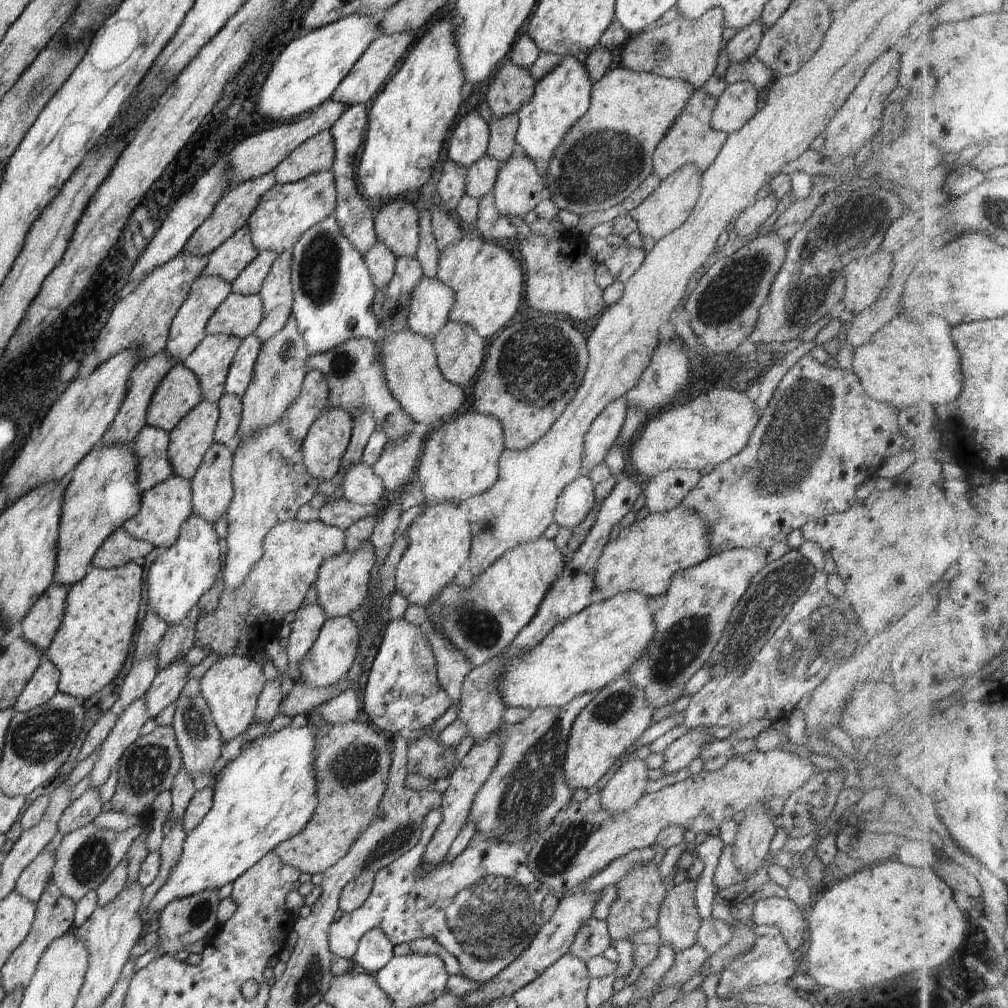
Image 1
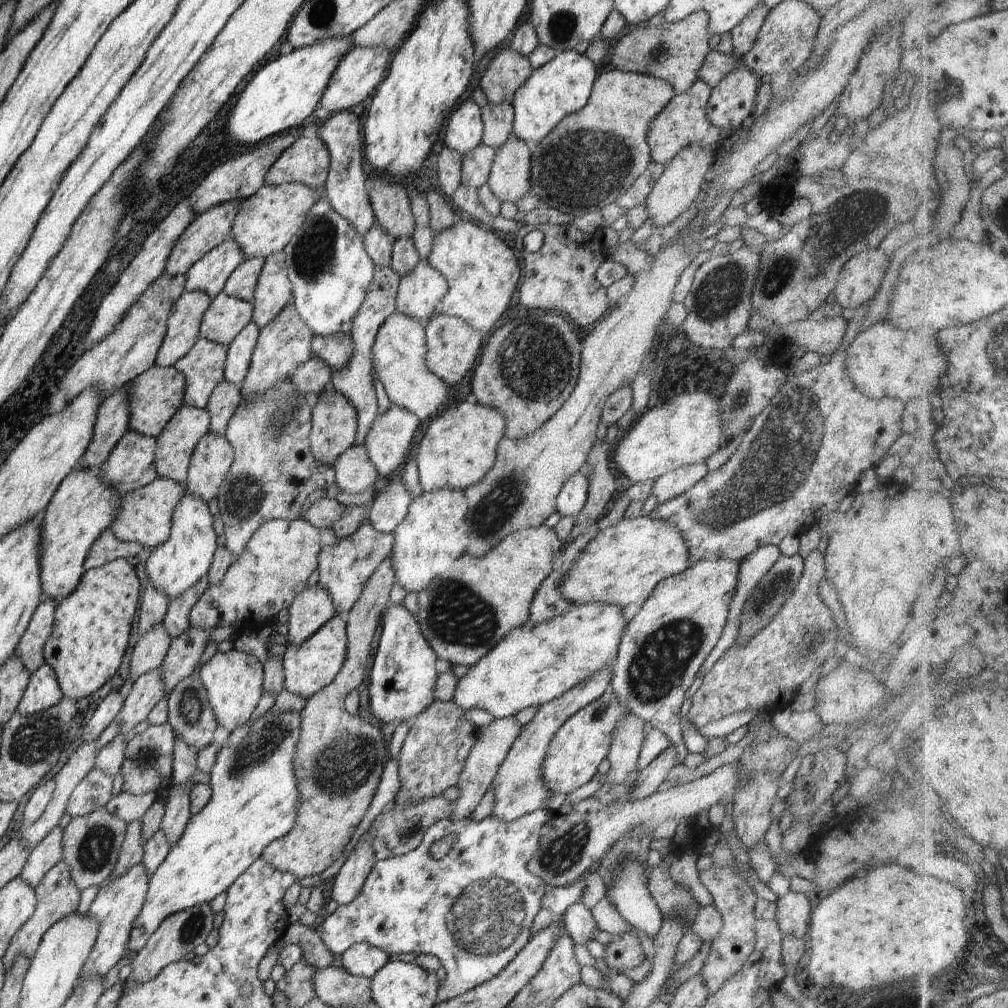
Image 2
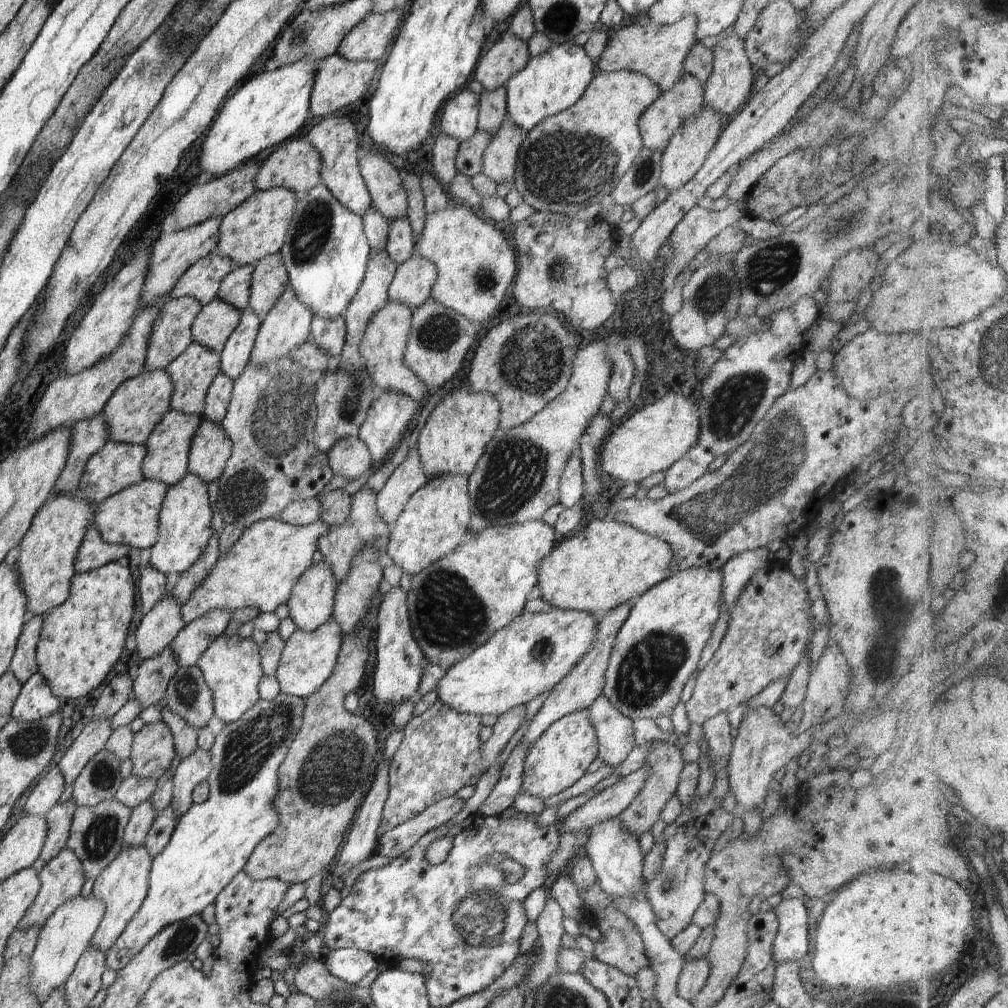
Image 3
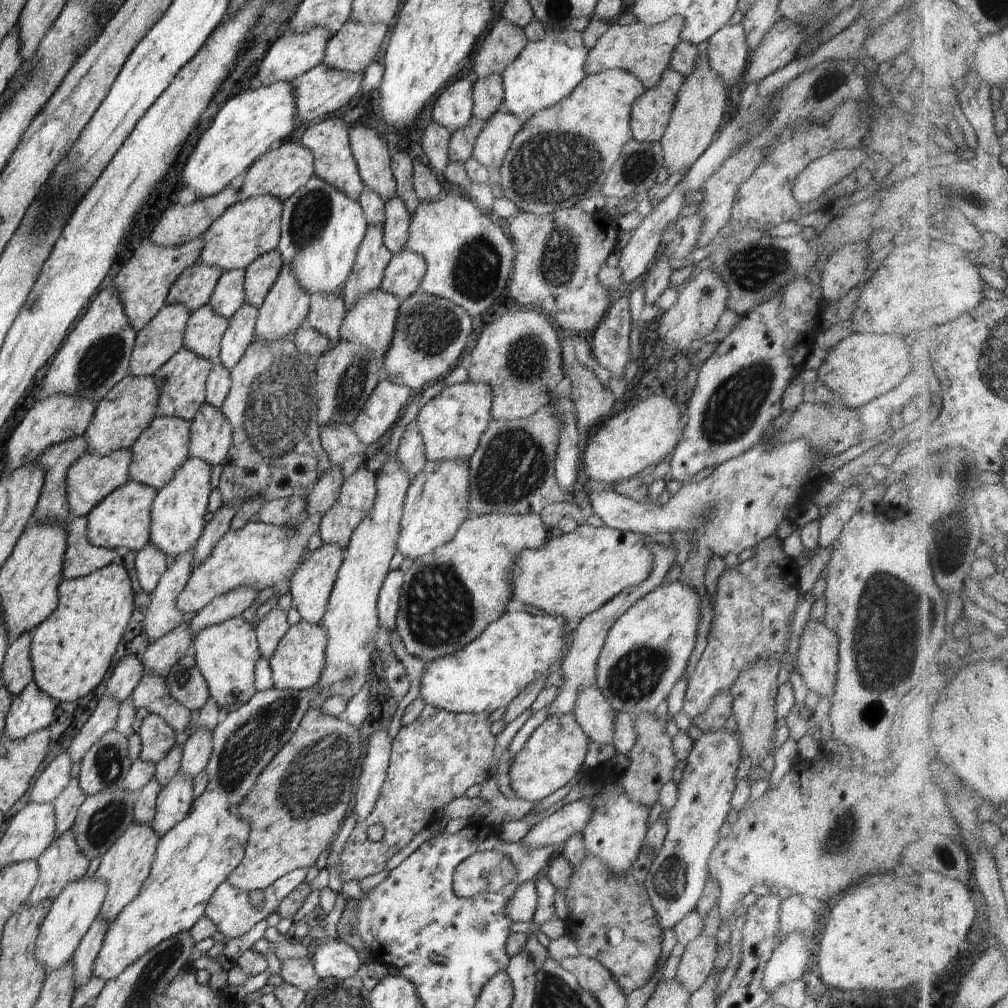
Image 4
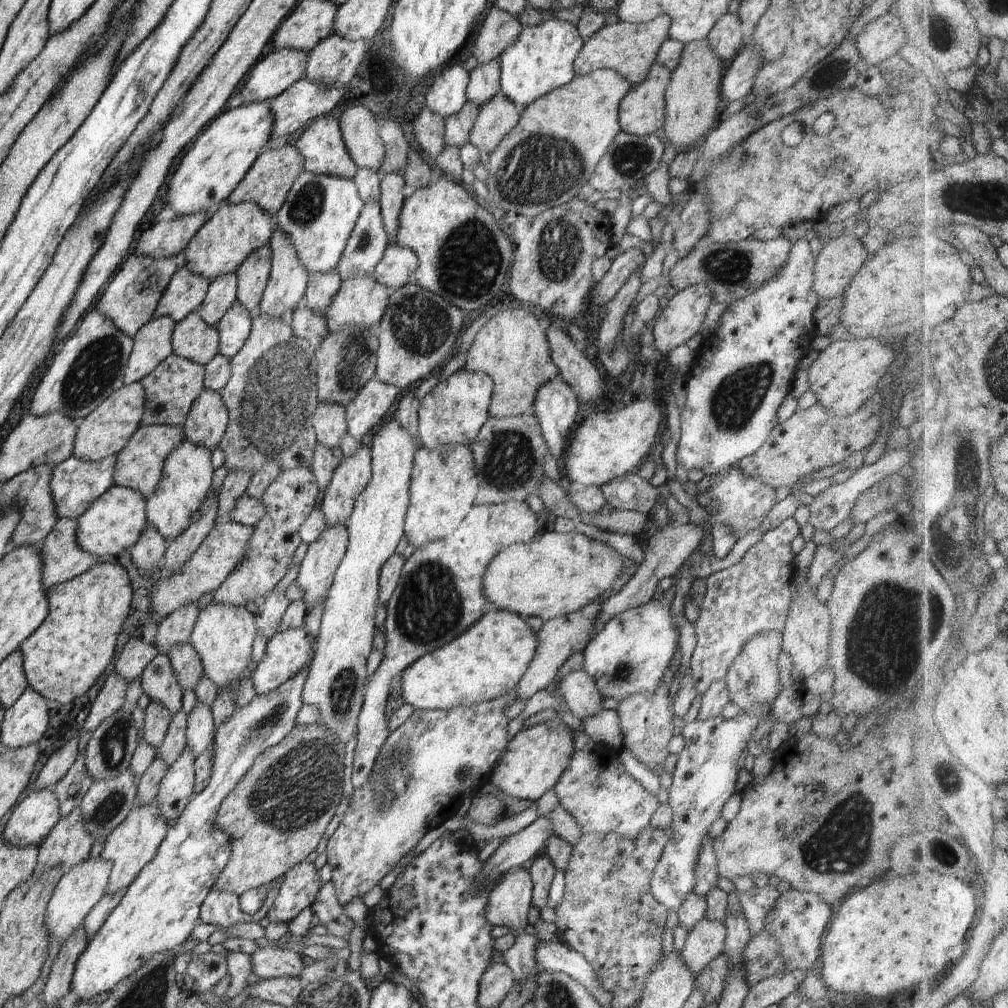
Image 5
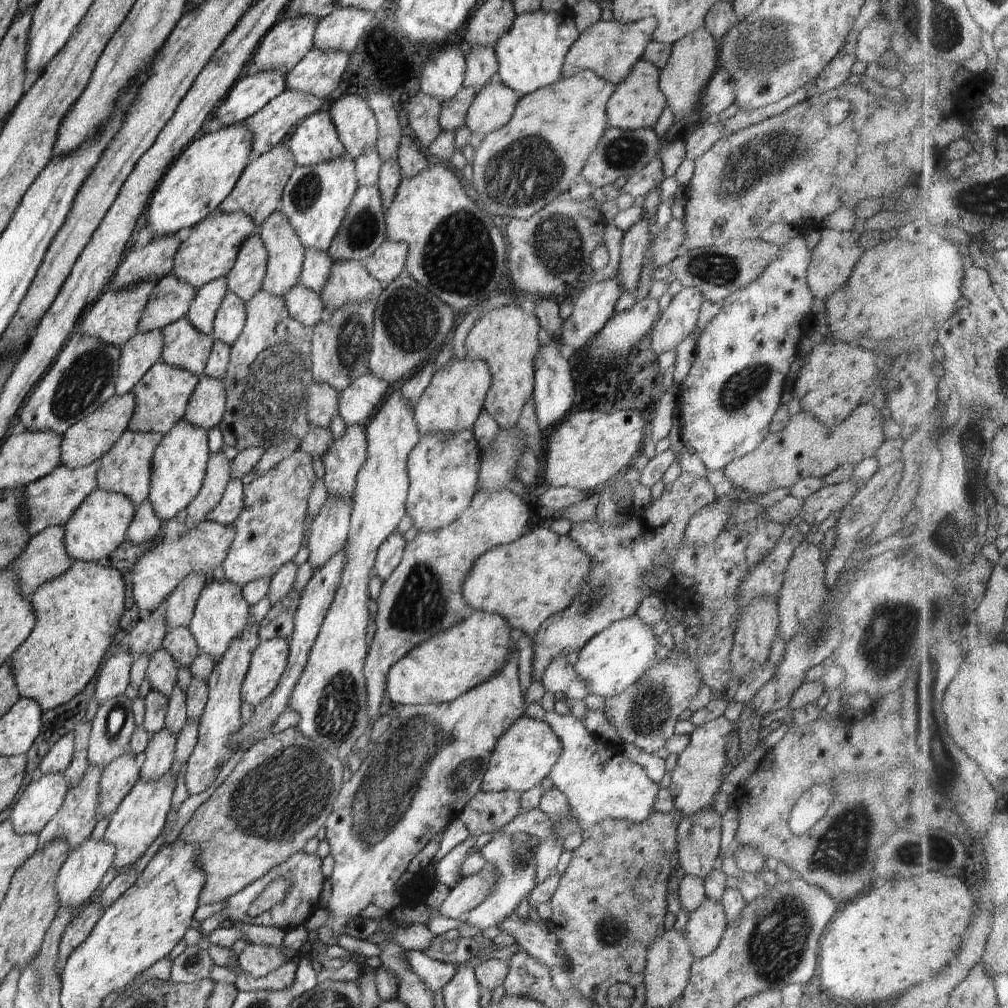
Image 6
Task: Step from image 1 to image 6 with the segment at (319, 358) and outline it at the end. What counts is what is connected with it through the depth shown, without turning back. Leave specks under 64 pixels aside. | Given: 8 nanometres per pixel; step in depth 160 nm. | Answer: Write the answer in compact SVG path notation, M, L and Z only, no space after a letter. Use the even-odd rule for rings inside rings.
M306 249L299 283L308 290L320 294L326 282L330 280L330 268L333 261L327 252L316 249Z

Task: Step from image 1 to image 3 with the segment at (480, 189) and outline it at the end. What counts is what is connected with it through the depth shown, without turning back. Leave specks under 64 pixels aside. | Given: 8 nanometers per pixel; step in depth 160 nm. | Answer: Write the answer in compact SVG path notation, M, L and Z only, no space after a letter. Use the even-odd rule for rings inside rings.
M477 130L469 139L459 144L455 158L457 172L469 179L482 170L482 154L490 142L491 136L483 130Z

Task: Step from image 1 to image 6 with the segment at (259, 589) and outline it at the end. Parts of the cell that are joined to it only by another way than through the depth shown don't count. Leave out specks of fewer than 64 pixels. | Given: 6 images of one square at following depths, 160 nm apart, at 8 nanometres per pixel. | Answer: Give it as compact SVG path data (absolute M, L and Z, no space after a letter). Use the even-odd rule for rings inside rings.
M210 520L204 521L194 526L194 530L165 538L162 542L156 542L152 550L144 553L140 560L134 562L130 570L130 580L132 580L132 597L138 609L148 610L152 613L158 606L165 604L165 600L174 592L174 588L179 586L180 580L186 578L188 574L202 574L204 578L212 576L215 568L222 566L222 562L228 556L230 544L234 542L236 530L232 526L225 526Z

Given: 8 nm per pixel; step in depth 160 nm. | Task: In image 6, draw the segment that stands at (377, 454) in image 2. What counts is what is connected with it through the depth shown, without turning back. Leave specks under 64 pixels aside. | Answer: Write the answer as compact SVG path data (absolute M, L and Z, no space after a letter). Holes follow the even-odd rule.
M369 371L356 378L344 392L340 393L339 416L348 426L363 426L372 410L382 404L393 387L381 379L375 378Z

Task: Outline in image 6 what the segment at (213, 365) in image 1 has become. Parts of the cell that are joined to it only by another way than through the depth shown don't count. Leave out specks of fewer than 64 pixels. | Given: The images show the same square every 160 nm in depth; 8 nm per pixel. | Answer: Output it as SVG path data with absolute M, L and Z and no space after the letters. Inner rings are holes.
M161 361L156 362L131 391L136 396L136 408L130 418L128 430L168 434L176 422L184 419L190 396L194 394L198 380L200 380L200 376L194 376L188 370L168 366Z

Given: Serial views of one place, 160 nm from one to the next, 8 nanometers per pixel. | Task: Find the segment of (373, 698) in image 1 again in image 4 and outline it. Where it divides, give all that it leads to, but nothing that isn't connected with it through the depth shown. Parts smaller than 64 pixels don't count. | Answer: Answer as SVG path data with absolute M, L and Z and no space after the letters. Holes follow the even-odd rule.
M401 569L389 570L377 596L377 613L382 634L396 630L396 615L398 614L400 591L404 584Z

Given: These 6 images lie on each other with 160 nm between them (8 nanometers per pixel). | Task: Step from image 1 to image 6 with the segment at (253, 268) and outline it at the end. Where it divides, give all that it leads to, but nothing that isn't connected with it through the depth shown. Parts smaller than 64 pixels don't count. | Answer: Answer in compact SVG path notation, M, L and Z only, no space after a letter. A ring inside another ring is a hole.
M226 278L214 280L198 289L194 302L190 304L190 310L186 314L196 330L200 330L206 336L213 336L213 323L226 294L228 294Z

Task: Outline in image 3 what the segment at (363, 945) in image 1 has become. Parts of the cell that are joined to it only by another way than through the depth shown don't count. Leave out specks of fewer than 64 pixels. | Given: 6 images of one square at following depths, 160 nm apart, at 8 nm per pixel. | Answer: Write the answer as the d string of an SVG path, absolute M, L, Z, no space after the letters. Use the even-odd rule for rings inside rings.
M359 948L324 951L320 958L330 974L348 985L357 985L379 963L371 954Z

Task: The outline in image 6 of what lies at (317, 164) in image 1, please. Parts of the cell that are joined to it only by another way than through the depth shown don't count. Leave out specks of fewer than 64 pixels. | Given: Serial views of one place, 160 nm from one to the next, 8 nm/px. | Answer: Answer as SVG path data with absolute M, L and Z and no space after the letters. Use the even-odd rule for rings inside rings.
M283 143L261 156L253 157L248 166L244 168L244 172L238 178L238 182L228 198L218 206L217 210L226 213L244 212L260 227L270 214L279 210L284 188L292 176L294 168L296 168L294 154Z

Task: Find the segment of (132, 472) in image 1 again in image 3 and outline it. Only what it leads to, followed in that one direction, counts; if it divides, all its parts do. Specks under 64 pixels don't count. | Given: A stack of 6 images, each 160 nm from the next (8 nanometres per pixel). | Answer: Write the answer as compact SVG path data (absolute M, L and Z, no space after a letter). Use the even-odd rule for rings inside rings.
M50 496L44 505L38 510L32 524L28 527L24 538L20 541L20 555L14 566L17 577L21 581L23 593L26 595L26 610L28 617L42 617L53 608L60 606L67 598L70 592L71 578L75 575L74 561L78 547L84 538L86 527L94 522L97 506L90 500L79 498L78 496Z

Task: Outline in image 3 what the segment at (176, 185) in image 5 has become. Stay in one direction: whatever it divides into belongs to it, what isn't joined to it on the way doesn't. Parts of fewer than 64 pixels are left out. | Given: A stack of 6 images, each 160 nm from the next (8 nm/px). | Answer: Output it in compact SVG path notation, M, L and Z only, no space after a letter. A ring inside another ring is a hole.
M298 60L294 64L274 71L264 70L252 79L245 79L232 96L225 100L223 110L220 110L220 114L209 127L210 131L200 154L202 171L212 176L224 176L267 148L294 137L304 126L304 122L312 117L310 94L314 88L314 68L316 61Z

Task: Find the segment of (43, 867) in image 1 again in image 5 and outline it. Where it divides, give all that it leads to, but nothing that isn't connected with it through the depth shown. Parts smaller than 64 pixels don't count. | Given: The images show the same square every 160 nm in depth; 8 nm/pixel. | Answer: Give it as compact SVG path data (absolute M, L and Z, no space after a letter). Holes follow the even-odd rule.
M79 750L75 763L72 764L66 776L52 786L59 802L62 817L67 815L75 806L80 806L80 801L93 782L93 778L85 767L85 750Z

